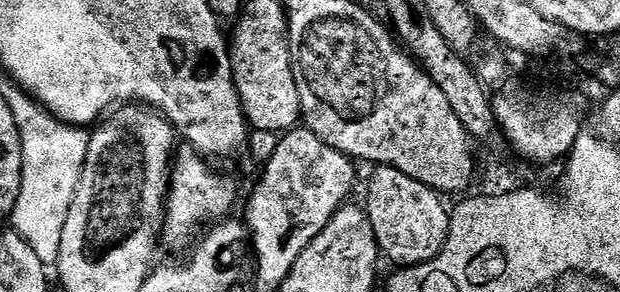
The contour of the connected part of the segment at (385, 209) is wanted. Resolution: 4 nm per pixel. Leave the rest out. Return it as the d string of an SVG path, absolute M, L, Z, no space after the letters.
M369 160L357 161L355 193L363 194L367 202L382 204L367 211L368 218L374 228L377 244L381 255L391 264L396 266L396 232L406 234L416 232L408 226L438 226L438 218L446 218L447 205L435 198L419 184L411 182L407 177L401 176L395 169L387 169L376 162Z

